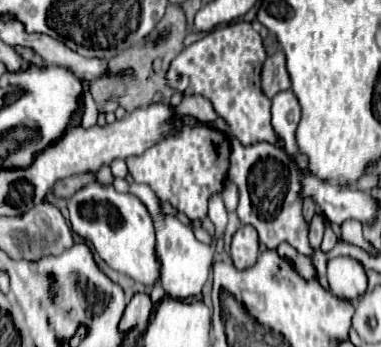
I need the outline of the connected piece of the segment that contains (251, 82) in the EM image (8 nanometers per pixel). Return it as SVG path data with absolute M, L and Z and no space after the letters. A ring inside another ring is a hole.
M233 23L227 27L217 27L207 33L197 43L185 47L171 63L167 71L167 81L173 89L185 95L207 97L215 113L227 121L231 135L243 145L257 141L275 143L277 135L271 127L269 107L271 101L261 91L261 67L265 61L265 47L261 35L251 23Z

